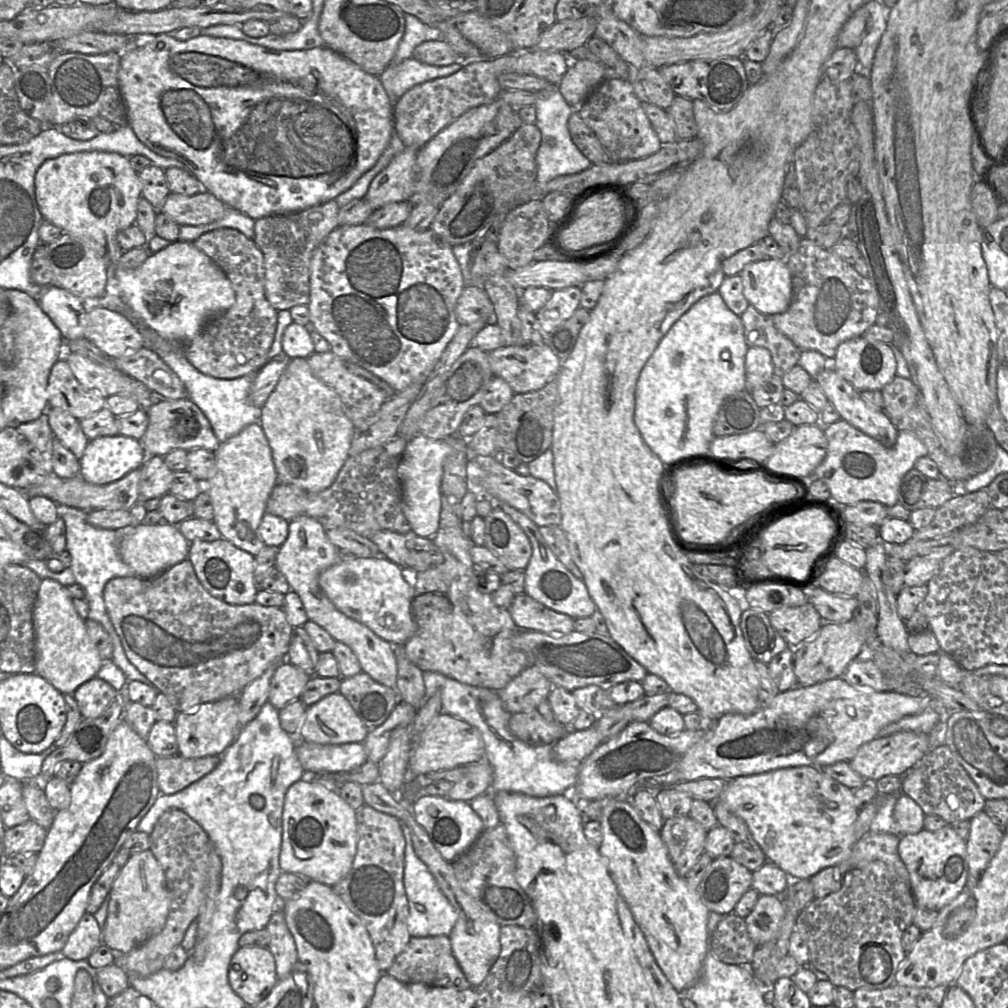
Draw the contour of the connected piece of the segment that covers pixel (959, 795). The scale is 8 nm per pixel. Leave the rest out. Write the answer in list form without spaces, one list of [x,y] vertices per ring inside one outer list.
[[[944,743],[929,750],[902,777],[901,793],[913,799],[925,815],[940,816],[949,825],[971,819],[985,804],[974,781]]]

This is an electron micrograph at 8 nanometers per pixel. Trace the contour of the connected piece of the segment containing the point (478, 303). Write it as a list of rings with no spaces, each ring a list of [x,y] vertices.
[[[465,286],[457,300],[455,312],[460,324],[477,320],[485,320],[486,324],[496,323],[494,306],[486,291],[480,287]]]

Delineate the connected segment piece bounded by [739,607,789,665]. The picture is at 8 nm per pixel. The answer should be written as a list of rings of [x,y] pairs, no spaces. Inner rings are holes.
[[[745,607],[739,622],[745,647],[754,660],[767,665],[774,656],[789,647],[772,628],[768,613]]]

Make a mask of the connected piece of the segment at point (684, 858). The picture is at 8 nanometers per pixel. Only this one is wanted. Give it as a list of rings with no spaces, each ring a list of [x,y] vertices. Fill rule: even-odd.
[[[690,815],[666,819],[660,836],[666,845],[676,873],[686,878],[705,852],[708,831]]]

